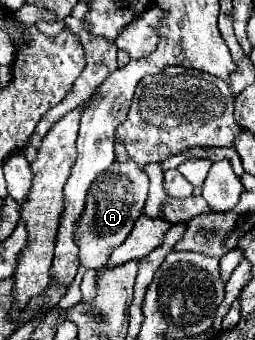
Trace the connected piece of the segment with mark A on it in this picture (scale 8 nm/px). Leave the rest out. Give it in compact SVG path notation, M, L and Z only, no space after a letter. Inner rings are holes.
M116 160L110 168L100 172L88 190L84 216L76 232L76 244L80 248L80 262L86 268L102 268L116 246L120 246L132 232L138 216L144 210L148 196L148 174L132 160Z

